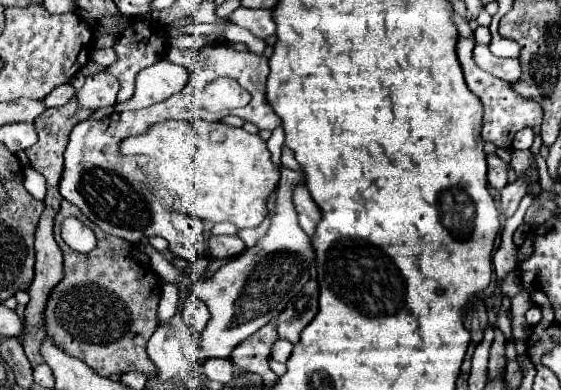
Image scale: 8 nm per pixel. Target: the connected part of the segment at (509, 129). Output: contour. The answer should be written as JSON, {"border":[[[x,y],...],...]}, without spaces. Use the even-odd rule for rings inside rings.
{"border":[[[461,37],[459,43],[457,43],[457,57],[459,57],[459,63],[463,67],[463,73],[465,73],[465,81],[469,85],[469,89],[481,99],[481,105],[483,105],[483,139],[485,141],[491,141],[495,143],[495,147],[503,147],[503,149],[511,149],[511,141],[513,141],[513,135],[525,127],[535,127],[535,125],[541,125],[541,119],[543,119],[543,109],[539,107],[537,101],[529,99],[529,97],[523,97],[519,95],[511,83],[499,79],[499,77],[493,77],[491,73],[487,71],[481,71],[475,61],[473,61],[473,39],[465,39]]]}

